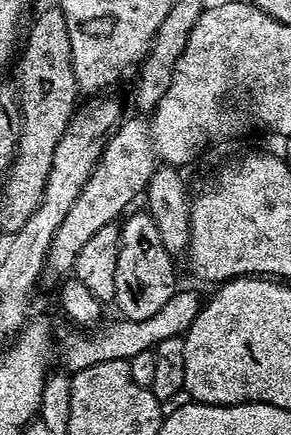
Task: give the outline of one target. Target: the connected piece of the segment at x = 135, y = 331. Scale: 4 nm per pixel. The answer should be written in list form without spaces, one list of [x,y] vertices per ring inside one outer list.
[[[175,291],[168,302],[152,318],[143,320],[127,320],[117,318],[111,324],[103,323],[101,326],[90,330],[74,330],[71,336],[66,336],[62,340],[62,364],[61,367],[67,373],[73,374],[82,368],[96,366],[100,362],[112,362],[113,360],[130,361],[132,357],[141,352],[149,352],[164,338],[185,337],[186,332],[192,326],[196,314],[203,306],[203,297],[198,297],[194,292]]]

